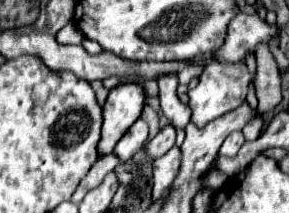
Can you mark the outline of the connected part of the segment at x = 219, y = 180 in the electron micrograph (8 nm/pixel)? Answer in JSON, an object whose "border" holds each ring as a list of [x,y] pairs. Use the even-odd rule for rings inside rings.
{"border":[[[212,168],[204,182],[204,186],[211,189],[220,190],[222,186],[225,185],[225,182],[227,181],[226,179],[228,179],[228,176],[226,174]]]}

